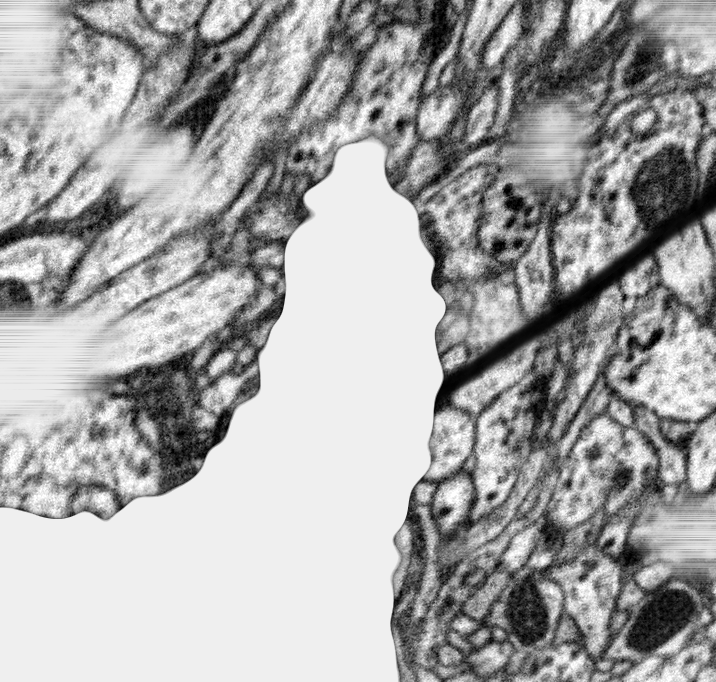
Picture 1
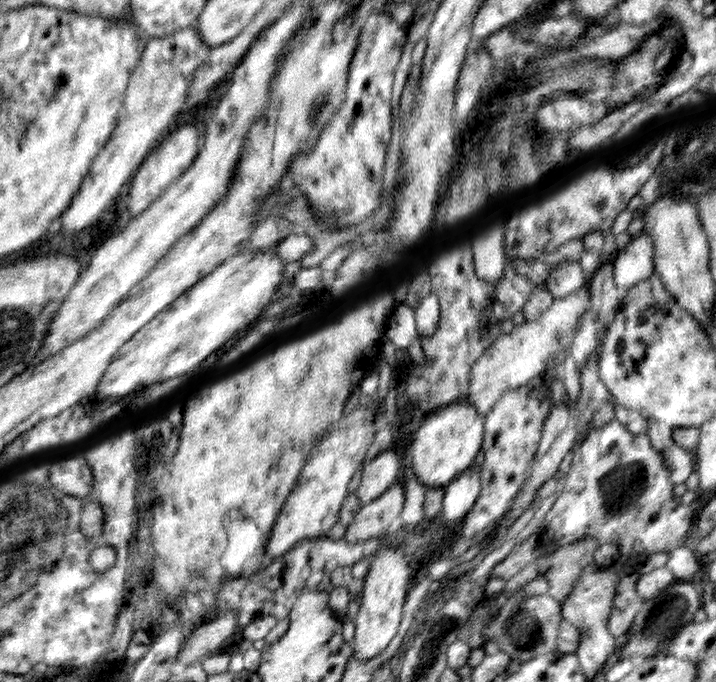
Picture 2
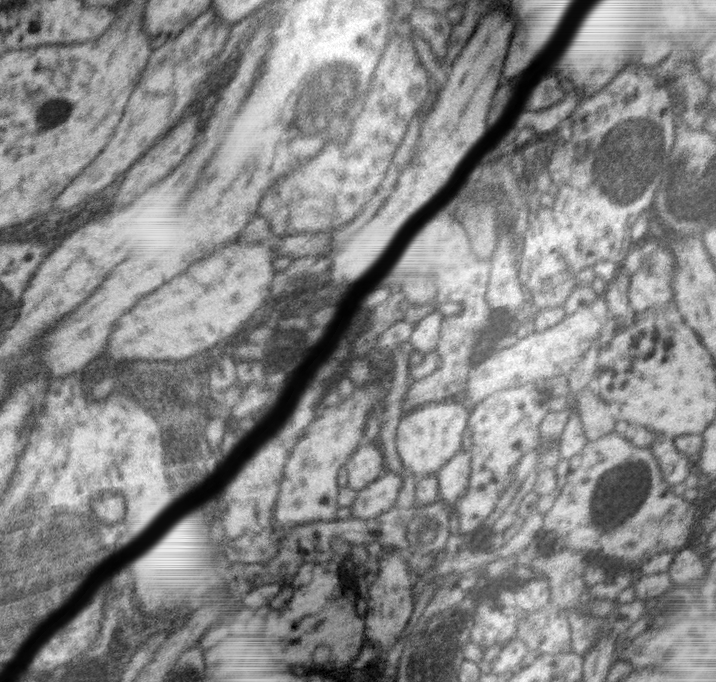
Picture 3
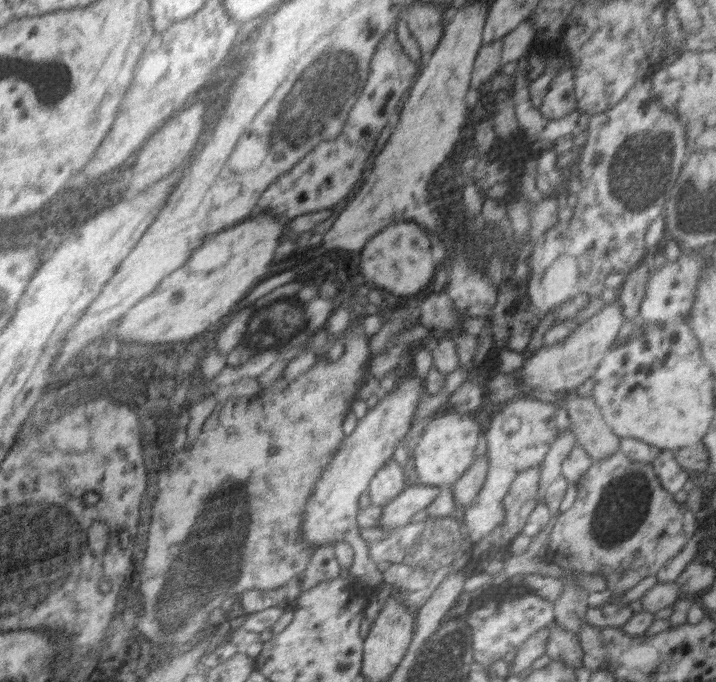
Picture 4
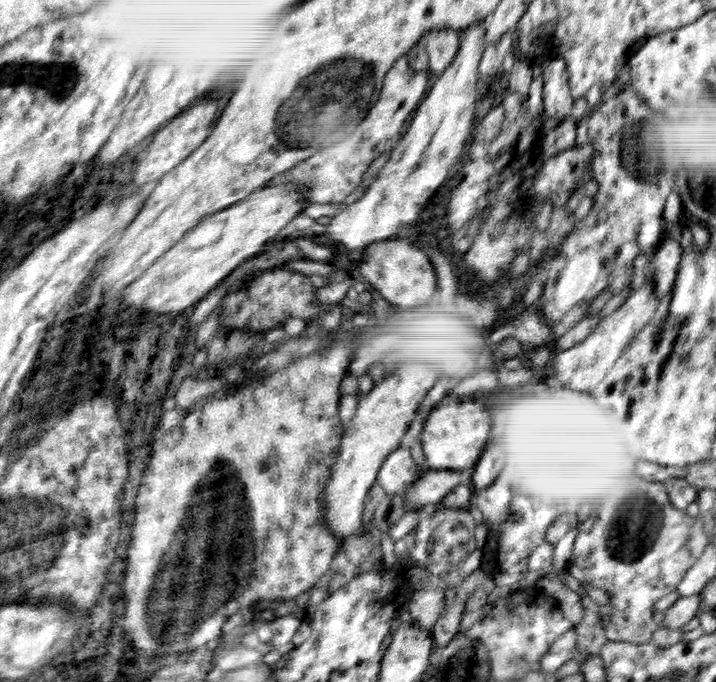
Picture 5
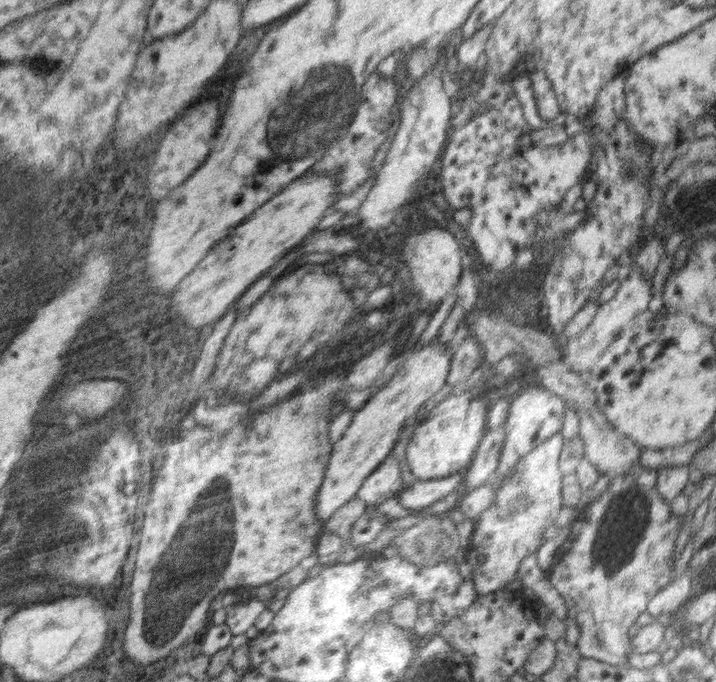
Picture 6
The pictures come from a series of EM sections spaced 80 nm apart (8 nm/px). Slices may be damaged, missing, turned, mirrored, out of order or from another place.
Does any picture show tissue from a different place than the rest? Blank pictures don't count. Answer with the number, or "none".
none

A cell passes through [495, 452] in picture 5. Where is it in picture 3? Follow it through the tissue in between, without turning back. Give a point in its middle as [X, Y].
[453, 481]

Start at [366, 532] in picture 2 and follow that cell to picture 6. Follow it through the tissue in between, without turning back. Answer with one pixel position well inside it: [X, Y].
[423, 494]

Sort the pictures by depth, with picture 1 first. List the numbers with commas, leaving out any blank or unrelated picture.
1, 2, 3, 4, 5, 6

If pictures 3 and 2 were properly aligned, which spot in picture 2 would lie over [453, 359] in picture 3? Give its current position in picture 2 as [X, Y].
[458, 353]

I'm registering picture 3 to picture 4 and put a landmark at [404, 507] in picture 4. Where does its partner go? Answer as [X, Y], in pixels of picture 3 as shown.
[387, 489]

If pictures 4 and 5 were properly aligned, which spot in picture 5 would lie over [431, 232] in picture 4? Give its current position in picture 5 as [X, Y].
[429, 251]

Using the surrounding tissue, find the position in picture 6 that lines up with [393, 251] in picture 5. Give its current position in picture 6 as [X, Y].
[414, 227]

